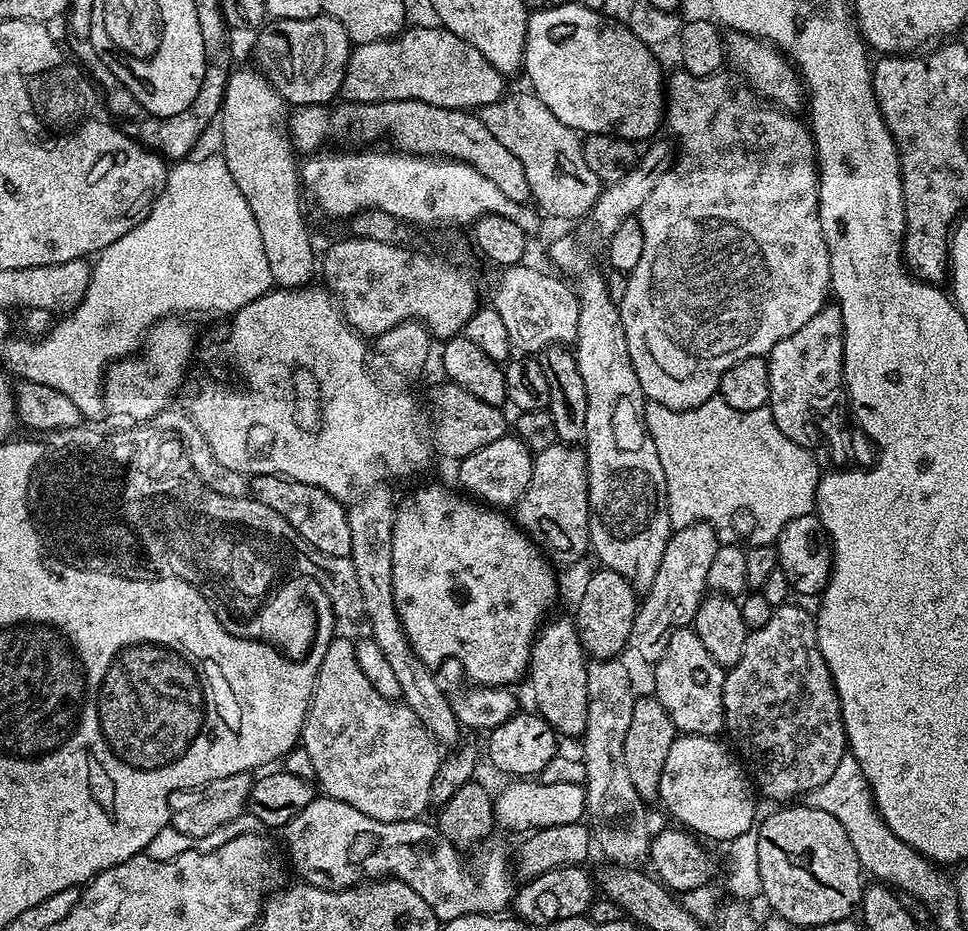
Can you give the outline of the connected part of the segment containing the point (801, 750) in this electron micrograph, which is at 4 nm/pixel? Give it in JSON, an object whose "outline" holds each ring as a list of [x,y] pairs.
{"outline":[[[795,602],[781,604],[766,626],[749,631],[742,658],[725,671],[722,702],[726,736],[740,747],[739,759],[746,765],[752,783],[765,801],[799,801],[796,800],[799,796],[800,799],[807,797],[838,770],[838,762],[842,762],[846,754],[848,739],[844,736],[838,694],[818,646],[816,622],[811,611],[799,608]]]}

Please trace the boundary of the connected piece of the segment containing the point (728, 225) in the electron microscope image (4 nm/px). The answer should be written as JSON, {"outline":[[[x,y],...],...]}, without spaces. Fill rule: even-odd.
{"outline":[[[677,70],[673,76],[669,75],[666,80],[666,124],[672,127],[674,135],[680,139],[680,148],[675,153],[672,166],[666,170],[666,174],[662,174],[662,178],[658,178],[658,182],[654,186],[654,190],[650,190],[650,198],[646,198],[646,202],[642,202],[638,219],[642,226],[642,259],[638,261],[638,266],[634,266],[632,272],[627,273],[628,285],[626,286],[626,296],[620,302],[620,317],[622,318],[622,326],[626,334],[626,346],[630,346],[630,362],[634,362],[634,374],[638,374],[638,382],[642,382],[642,390],[645,397],[651,403],[661,404],[675,412],[685,412],[691,408],[702,406],[702,402],[713,399],[717,395],[720,387],[720,379],[722,374],[726,374],[726,370],[730,370],[730,366],[734,366],[734,362],[742,362],[742,358],[750,358],[751,356],[767,357],[772,351],[773,346],[778,342],[782,342],[782,338],[790,338],[790,334],[794,334],[798,330],[802,330],[802,326],[806,326],[806,322],[810,322],[810,318],[814,318],[830,300],[830,285],[832,283],[832,275],[830,274],[830,254],[826,250],[826,238],[822,234],[822,222],[818,218],[818,186],[820,185],[820,173],[816,167],[816,147],[812,141],[812,133],[807,123],[791,120],[789,113],[785,109],[759,97],[755,92],[747,87],[741,86],[739,83],[731,84],[724,77],[724,74],[714,76],[691,76],[686,71]],[[723,288],[737,288],[740,291],[740,300],[736,296],[731,296],[728,292],[720,292]]]}

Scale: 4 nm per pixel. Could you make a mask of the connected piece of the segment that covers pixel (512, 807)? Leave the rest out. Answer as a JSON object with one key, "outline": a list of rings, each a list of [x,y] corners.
{"outline":[[[516,778],[494,796],[496,824],[513,828],[519,834],[528,834],[537,828],[579,824],[585,819],[588,803],[584,797],[583,784],[557,782],[547,784],[538,778]]]}

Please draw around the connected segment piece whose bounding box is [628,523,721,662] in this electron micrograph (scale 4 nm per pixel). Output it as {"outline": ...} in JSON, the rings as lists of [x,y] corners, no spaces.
{"outline":[[[691,524],[673,531],[666,542],[658,574],[654,574],[654,582],[643,593],[642,603],[636,609],[634,626],[628,639],[631,651],[636,651],[649,662],[658,661],[662,654],[666,654],[670,634],[691,625],[698,606],[709,591],[706,574],[710,574],[710,562],[720,545],[716,531],[709,524]]]}

